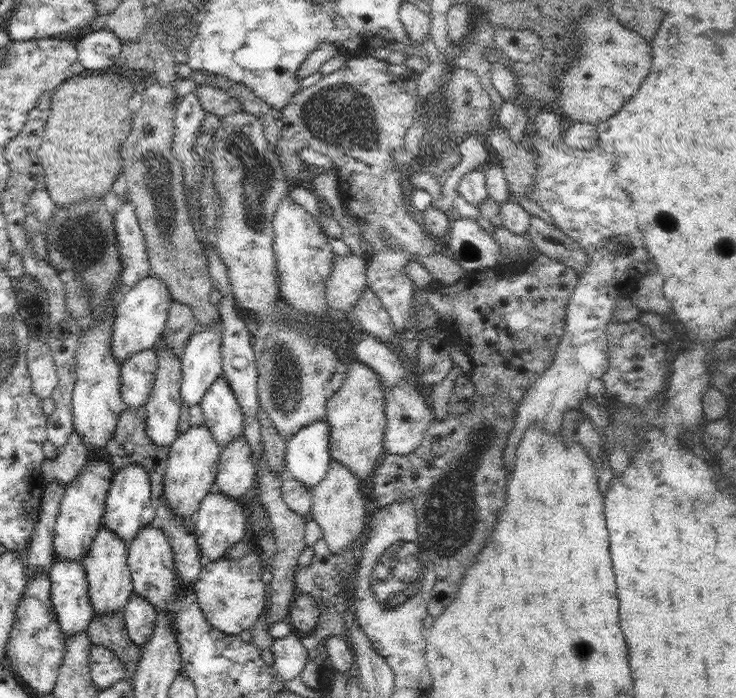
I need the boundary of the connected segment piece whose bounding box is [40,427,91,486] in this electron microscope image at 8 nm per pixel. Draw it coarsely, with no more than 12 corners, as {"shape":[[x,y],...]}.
{"shape":[[73,427],[56,461],[41,465],[45,482],[68,486],[90,457]]}

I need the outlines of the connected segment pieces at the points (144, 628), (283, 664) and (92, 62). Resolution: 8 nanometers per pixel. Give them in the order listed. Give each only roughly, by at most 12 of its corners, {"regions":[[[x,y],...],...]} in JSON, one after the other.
{"regions":[[[134,592],[124,607],[128,635],[140,648],[154,633],[156,607]],[[294,631],[275,638],[273,670],[284,682],[300,676],[309,653]],[[108,29],[77,41],[77,61],[88,71],[121,57],[118,35]]]}

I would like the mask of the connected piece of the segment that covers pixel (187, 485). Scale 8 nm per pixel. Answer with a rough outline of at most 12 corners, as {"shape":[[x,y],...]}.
{"shape":[[190,426],[169,448],[162,497],[185,520],[215,487],[222,446]]}

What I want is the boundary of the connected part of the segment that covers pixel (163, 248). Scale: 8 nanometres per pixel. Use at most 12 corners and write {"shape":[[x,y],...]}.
{"shape":[[155,82],[121,148],[152,275],[218,321],[172,152],[176,91]]}

